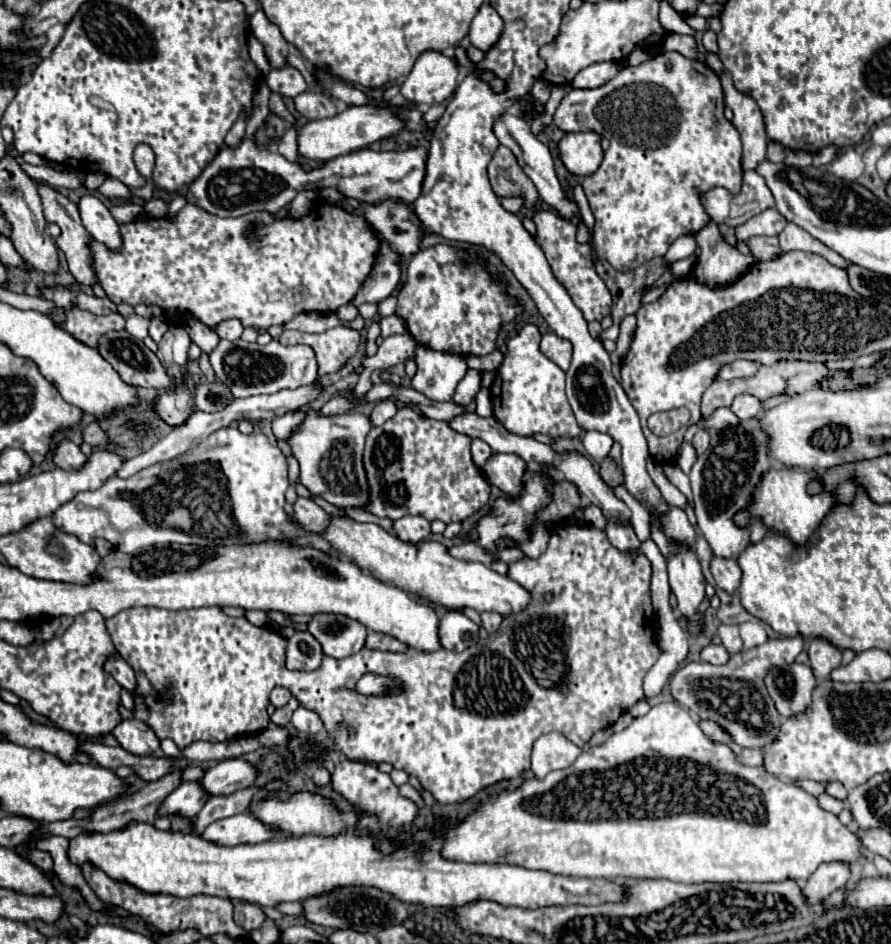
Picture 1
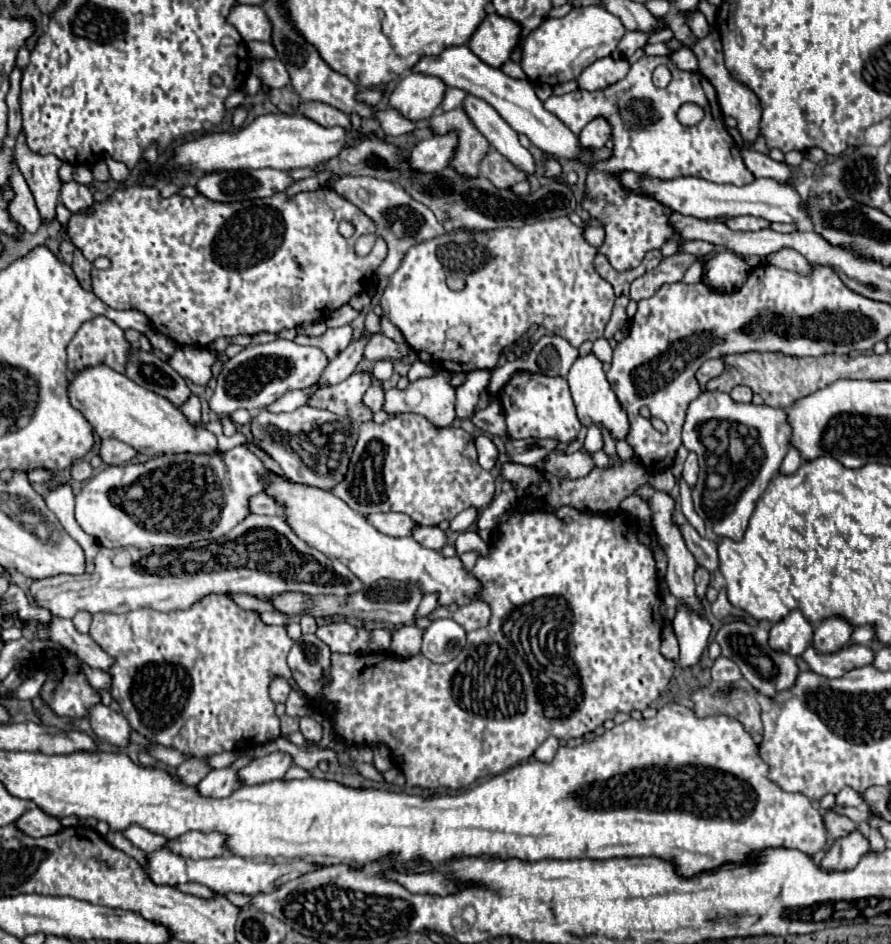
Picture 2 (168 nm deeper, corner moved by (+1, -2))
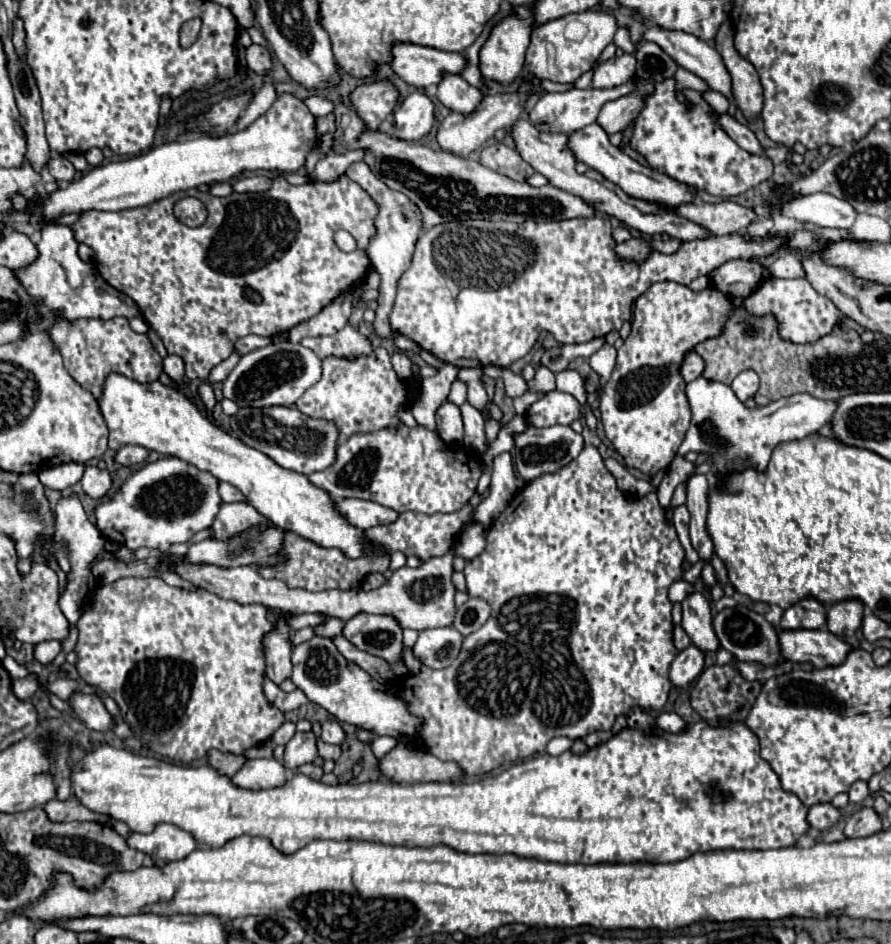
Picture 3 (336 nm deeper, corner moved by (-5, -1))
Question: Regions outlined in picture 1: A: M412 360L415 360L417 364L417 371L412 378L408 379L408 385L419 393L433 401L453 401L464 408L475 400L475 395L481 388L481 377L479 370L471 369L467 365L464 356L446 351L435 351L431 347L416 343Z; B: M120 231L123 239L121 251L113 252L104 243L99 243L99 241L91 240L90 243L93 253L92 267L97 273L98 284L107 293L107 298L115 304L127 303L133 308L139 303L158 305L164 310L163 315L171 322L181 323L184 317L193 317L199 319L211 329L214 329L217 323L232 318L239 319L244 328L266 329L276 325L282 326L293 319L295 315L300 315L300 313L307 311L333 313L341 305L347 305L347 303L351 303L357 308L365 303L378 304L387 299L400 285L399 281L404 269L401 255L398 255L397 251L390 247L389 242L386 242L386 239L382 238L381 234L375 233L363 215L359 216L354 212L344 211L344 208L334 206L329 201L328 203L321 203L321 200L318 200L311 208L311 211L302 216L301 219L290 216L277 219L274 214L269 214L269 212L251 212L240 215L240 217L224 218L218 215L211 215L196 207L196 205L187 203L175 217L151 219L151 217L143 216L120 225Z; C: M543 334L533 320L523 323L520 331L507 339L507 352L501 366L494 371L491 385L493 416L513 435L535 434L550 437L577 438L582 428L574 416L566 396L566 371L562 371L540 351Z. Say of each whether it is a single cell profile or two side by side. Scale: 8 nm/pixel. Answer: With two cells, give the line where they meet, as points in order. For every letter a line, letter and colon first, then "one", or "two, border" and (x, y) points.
A: two, border (470, 368), (457, 383), (451, 397), (452, 400)
B: two, border (376, 233), (375, 236), (379, 244), (374, 254), (372, 267), (350, 302)
C: one

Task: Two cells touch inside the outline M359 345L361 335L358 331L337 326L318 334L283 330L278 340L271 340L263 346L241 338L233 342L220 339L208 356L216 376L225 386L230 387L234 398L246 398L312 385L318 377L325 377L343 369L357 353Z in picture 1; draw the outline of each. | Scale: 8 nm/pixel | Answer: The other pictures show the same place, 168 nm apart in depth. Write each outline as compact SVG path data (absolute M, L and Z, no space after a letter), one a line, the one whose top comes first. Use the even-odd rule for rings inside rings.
M337 326L318 334L283 330L278 340L283 345L304 344L312 347L318 364L318 377L343 369L361 345L359 332L345 326Z
M220 339L219 344L208 354L216 376L229 386L234 398L246 398L262 394L278 393L281 390L295 390L312 385L318 378L318 364L312 347L304 344L279 343L271 340L267 345L247 342L243 339L229 342Z

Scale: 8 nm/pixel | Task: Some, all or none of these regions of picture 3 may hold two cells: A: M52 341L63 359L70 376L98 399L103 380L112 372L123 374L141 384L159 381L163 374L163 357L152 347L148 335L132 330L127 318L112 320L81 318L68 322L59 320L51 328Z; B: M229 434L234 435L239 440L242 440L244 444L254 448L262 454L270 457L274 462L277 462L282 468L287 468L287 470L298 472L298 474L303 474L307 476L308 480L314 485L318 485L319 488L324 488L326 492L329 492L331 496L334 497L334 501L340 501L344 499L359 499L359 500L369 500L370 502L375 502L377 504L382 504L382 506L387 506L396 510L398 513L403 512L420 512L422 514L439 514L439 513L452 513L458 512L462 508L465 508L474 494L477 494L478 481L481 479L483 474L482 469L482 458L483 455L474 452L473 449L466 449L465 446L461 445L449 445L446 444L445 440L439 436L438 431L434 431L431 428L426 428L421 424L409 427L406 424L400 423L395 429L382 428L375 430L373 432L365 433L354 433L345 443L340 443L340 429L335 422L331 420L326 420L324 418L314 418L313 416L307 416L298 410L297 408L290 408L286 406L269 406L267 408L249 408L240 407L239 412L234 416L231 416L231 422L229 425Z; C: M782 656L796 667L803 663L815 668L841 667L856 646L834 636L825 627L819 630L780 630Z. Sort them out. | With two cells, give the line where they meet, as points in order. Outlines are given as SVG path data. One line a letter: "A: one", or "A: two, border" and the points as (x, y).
A: one
B: two, border (340, 443), (335, 460), (324, 470), (316, 471), (307, 476)
C: one

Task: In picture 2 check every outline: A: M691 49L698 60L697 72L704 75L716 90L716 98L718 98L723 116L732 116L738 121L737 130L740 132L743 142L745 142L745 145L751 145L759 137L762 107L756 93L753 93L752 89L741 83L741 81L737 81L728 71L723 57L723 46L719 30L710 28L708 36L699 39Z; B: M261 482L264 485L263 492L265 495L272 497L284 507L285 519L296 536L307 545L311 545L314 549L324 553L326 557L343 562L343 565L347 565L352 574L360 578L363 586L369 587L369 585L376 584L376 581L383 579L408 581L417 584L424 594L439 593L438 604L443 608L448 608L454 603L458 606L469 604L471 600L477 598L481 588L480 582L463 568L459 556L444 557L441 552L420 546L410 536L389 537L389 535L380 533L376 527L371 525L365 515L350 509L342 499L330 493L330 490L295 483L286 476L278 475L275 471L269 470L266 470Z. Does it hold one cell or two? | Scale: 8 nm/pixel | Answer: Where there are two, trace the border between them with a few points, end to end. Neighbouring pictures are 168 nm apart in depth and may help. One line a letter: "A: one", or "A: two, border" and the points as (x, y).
A: one
B: one

